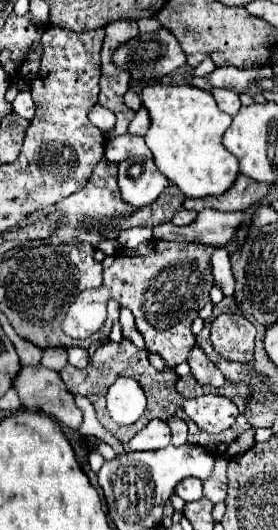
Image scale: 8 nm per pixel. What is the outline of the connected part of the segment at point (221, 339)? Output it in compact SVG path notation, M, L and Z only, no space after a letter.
M222 313L212 321L212 343L226 359L254 361L254 335L254 325L238 313Z

